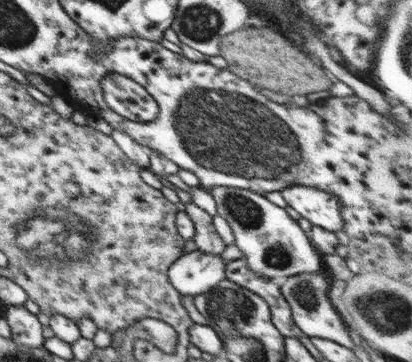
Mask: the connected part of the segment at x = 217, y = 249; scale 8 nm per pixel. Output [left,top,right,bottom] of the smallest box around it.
[185,203,226,254]

